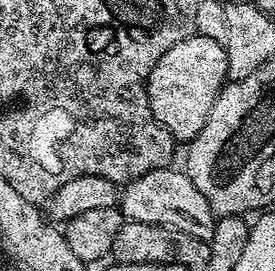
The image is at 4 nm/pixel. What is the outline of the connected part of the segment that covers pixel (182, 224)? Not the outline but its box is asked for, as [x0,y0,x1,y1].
[118,166,218,241]

